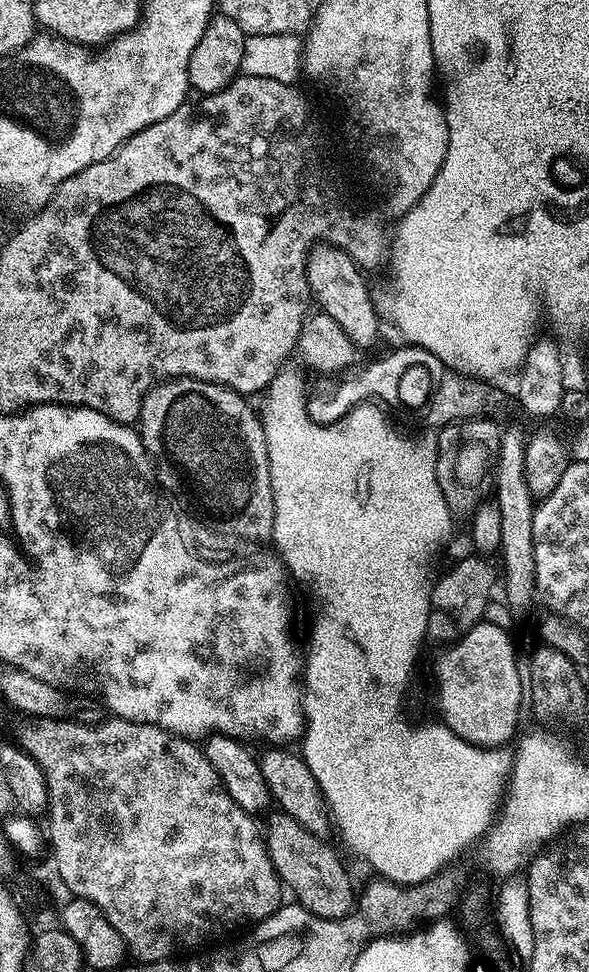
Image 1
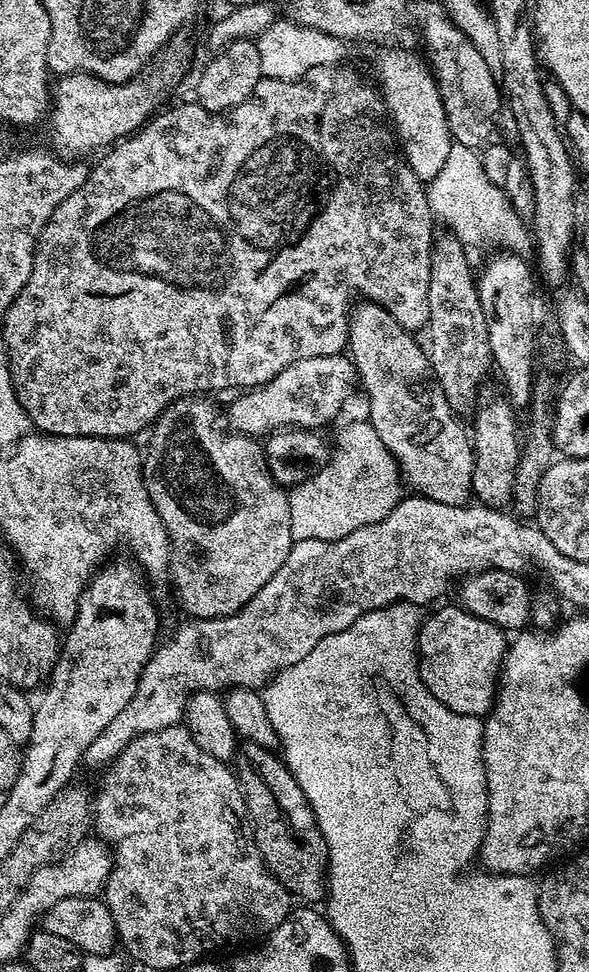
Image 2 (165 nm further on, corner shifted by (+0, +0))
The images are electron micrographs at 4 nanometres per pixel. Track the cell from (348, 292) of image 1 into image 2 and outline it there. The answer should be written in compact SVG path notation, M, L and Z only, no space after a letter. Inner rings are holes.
M371 302L358 304L348 313L346 352L368 395L368 423L378 430L382 446L396 459L403 483L413 493L434 502L469 503L473 499L472 442L438 384L424 381L430 376L427 351L385 308Z

